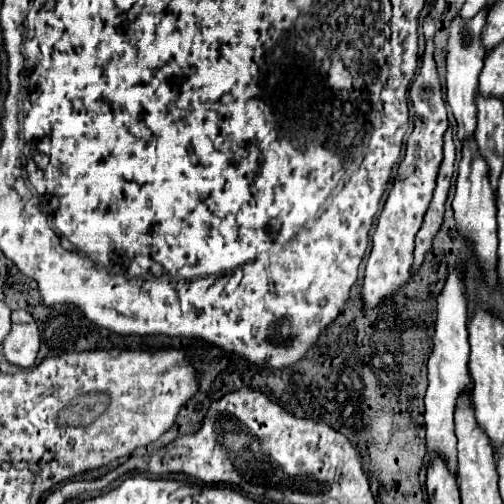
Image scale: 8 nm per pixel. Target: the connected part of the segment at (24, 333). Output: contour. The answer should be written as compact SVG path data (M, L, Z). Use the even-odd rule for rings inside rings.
M15 310L11 314L11 332L3 342L5 358L21 368L31 368L35 364L41 346L39 328L33 316L25 310Z

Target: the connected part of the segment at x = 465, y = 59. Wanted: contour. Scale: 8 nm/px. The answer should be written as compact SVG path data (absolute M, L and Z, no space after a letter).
M479 12L473 20L463 22L459 16L453 20L451 30L449 30L449 50L447 50L447 102L453 110L453 116L457 120L457 138L461 144L475 134L475 124L477 124L477 80L483 70L483 58L485 58L485 48L481 46L479 34L485 24L487 12Z

